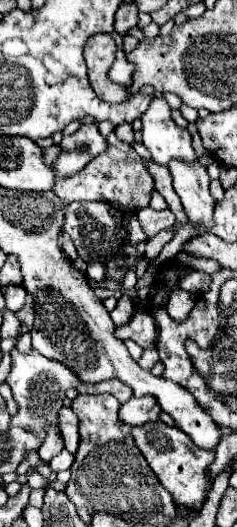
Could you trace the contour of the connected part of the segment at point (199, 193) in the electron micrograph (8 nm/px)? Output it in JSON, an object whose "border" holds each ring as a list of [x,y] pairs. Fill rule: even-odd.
{"border":[[[170,161],[168,171],[174,179],[174,189],[182,199],[184,211],[188,213],[192,223],[204,225],[208,231],[212,229],[212,213],[214,213],[214,199],[208,191],[210,177],[206,167],[198,161],[184,163],[184,161]]]}

